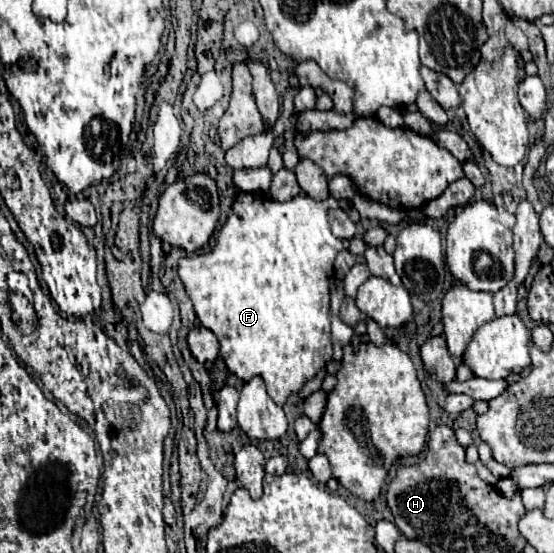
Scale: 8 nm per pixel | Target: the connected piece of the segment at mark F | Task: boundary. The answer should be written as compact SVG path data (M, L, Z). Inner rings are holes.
M241 191L219 229L215 247L207 253L179 259L177 275L193 303L197 319L219 339L221 357L229 373L243 383L261 375L269 397L279 407L287 403L289 395L299 393L333 355L329 285L333 281L333 261L343 249L343 241L329 229L329 207L339 207L339 203L333 197L315 201L307 195L297 195L291 201L277 203L273 199Z

